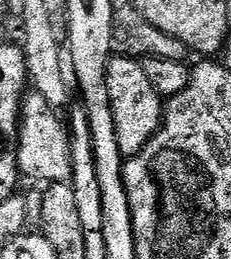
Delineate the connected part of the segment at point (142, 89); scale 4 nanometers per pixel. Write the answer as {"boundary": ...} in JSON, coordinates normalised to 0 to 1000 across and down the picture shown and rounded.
{"boundary":[[[481,212],[459,259],[459,301],[485,456],[502,463],[502,548],[519,556],[532,606],[558,610],[606,595],[701,483],[706,375],[684,367],[658,317],[641,317],[641,286],[623,286],[610,243],[593,228]]]}

